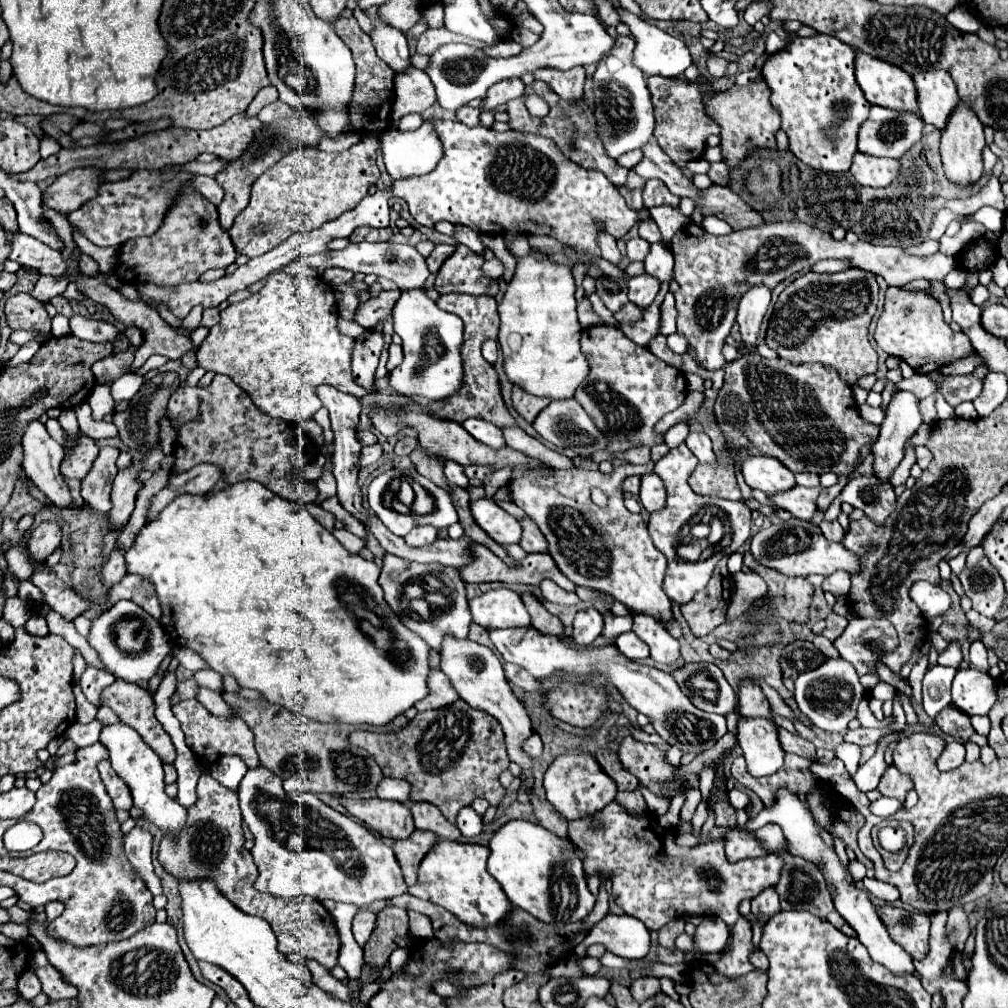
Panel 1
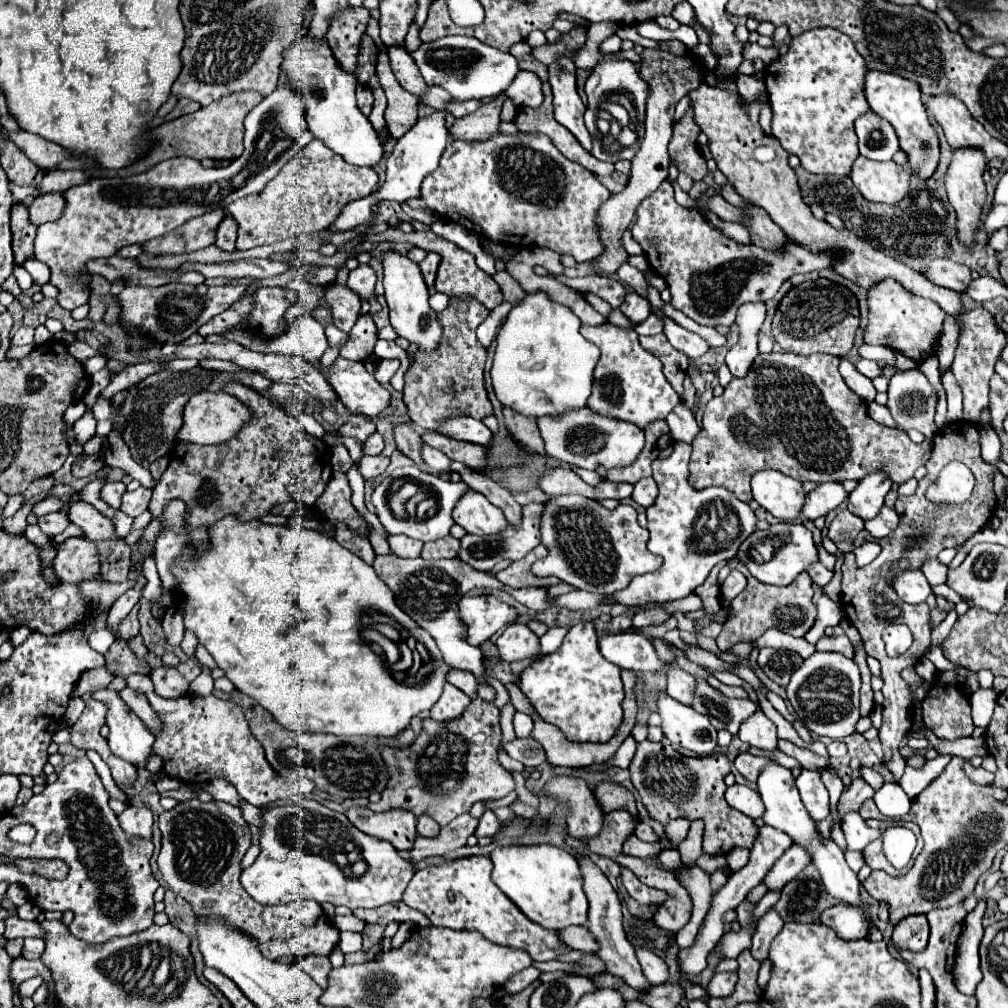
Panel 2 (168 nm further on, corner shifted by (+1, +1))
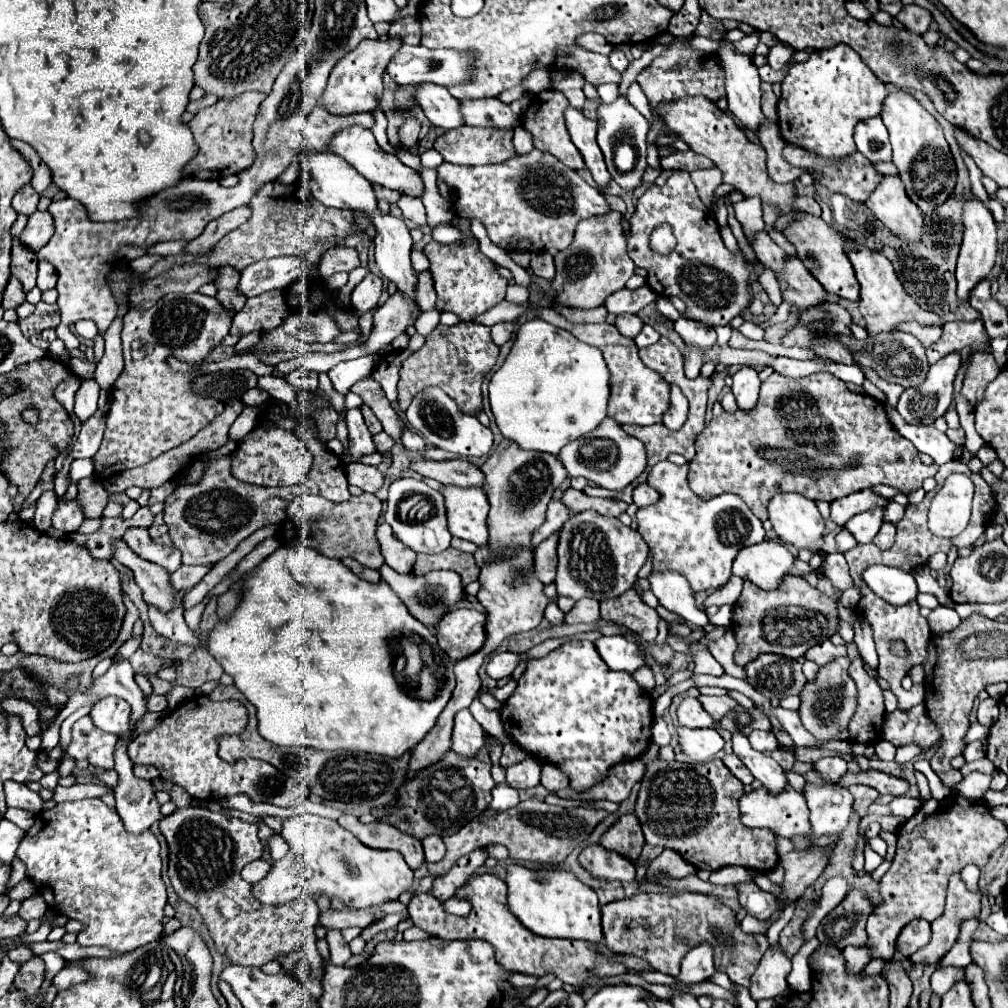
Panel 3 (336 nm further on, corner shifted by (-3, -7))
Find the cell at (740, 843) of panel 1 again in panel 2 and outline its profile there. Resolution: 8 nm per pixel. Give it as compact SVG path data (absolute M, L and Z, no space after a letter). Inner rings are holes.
M734 848L728 855L726 855L726 859L728 859L728 863L730 863L730 869L732 871L738 871L744 867L749 861L750 850L746 848Z

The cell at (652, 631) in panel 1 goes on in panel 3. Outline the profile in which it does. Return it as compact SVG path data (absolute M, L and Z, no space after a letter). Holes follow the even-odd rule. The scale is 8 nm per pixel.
M684 697L678 705L678 721L680 725L688 725L692 729L698 727L712 727L714 719L710 717L710 713L702 707L698 697Z

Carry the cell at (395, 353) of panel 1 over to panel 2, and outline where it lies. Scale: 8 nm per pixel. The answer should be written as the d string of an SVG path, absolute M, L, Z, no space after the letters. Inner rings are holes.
M380 359L378 369L376 369L376 381L380 381L380 385L386 385L390 381L390 377L396 373L400 361L398 359Z

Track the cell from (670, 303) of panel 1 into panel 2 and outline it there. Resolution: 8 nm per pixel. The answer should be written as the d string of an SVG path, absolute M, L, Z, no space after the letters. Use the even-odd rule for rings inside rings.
M650 315L646 321L636 325L634 331L638 335L658 335L658 333L662 333L662 321L656 315Z

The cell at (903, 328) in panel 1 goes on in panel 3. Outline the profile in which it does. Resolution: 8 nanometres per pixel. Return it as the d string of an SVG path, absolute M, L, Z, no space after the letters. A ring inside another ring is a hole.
M850 245L846 247L846 251L860 283L860 313L866 319L866 329L870 337L876 337L878 333L892 333L900 323L906 321L918 321L920 325L936 325L936 327L942 327L946 323L938 313L922 309L914 301L914 297L908 297L892 263L884 255L880 255L878 251L870 251L864 245Z

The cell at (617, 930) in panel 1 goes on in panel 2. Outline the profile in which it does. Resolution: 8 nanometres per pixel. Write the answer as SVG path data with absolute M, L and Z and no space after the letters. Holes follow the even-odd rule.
M638 947L636 953L638 953L638 961L642 965L644 977L652 985L664 985L664 983L668 983L668 979L670 979L668 965L658 955L654 955L648 947Z

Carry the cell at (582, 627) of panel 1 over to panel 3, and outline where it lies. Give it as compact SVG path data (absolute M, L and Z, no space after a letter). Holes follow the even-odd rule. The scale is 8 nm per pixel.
M574 639L550 651L546 657L530 661L514 695L504 703L500 717L504 721L504 729L524 751L542 761L556 763L570 777L570 787L584 791L602 781L612 765L636 759L644 753L644 747L650 743L652 701L646 691L638 687L632 675L608 669L594 643Z

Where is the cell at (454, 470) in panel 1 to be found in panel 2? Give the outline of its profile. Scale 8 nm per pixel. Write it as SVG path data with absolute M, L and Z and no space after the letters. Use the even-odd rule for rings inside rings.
M422 441L422 459L428 467L436 469L436 471L442 471L442 473L448 473L448 467L450 467L450 459L442 453L442 451L436 451L434 447L430 447L428 443Z

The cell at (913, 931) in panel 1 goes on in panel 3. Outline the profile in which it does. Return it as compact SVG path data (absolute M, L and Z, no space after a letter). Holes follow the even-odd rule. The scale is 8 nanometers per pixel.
M918 919L918 921L912 921L904 927L904 931L898 935L898 941L896 941L896 949L904 955L904 957L910 957L912 953L916 953L918 949L926 947L930 943L930 937L932 937L932 931L930 931L930 923L924 921L924 919Z

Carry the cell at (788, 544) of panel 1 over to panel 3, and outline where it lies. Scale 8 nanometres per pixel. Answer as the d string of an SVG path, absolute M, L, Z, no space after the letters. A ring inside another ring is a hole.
M766 539L740 549L732 565L732 575L750 579L760 589L774 591L784 583L784 577L792 569L794 561L796 557L786 549L786 545Z

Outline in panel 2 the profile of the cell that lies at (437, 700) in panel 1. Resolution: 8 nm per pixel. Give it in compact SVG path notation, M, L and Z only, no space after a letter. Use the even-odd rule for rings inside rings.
M446 683L442 697L436 701L436 705L430 709L430 713L432 713L432 719L446 723L446 721L454 721L456 717L460 717L464 713L466 705L470 705L470 697L464 695L458 687Z

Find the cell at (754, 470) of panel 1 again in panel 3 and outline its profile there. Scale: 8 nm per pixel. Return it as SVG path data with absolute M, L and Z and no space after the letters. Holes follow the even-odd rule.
M778 493L768 503L768 519L782 541L798 549L822 549L824 519L812 499L800 493Z

